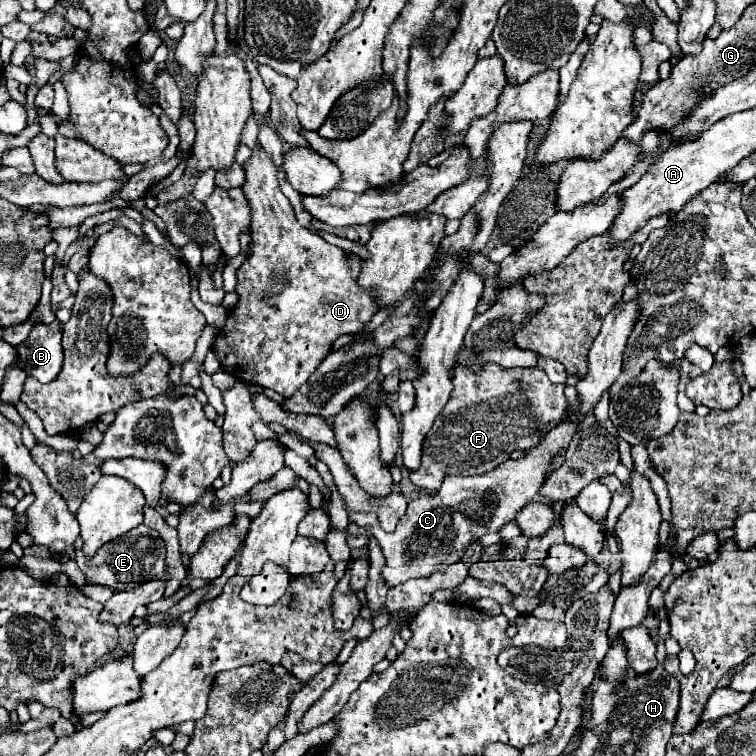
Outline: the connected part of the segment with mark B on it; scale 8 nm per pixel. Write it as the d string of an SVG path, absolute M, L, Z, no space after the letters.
M34 325L28 339L24 343L18 345L18 355L20 355L20 369L24 369L28 373L28 377L38 379L40 383L50 383L58 377L60 369L62 369L62 361L64 361L64 351L60 345L62 339L62 327L60 325Z

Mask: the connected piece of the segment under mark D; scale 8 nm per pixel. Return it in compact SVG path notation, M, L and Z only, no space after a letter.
M262 147L252 151L244 171L246 183L242 189L248 193L248 201L252 201L252 255L236 271L236 293L240 295L240 301L228 313L226 325L214 339L214 349L224 371L240 381L244 379L246 383L270 387L288 399L326 359L328 349L338 335L362 331L380 307L372 291L364 289L356 279L352 279L348 253L326 243L322 237L310 233L296 221L290 201L278 189L276 167Z

